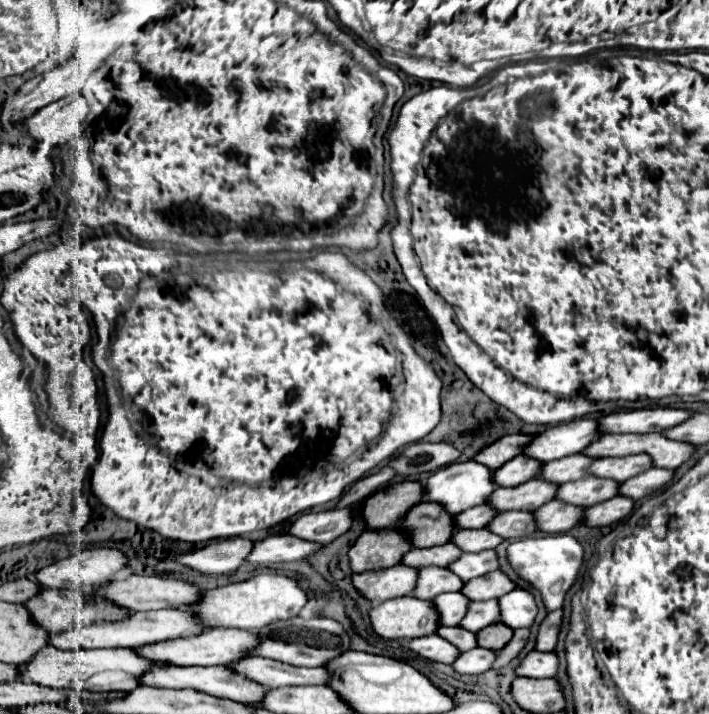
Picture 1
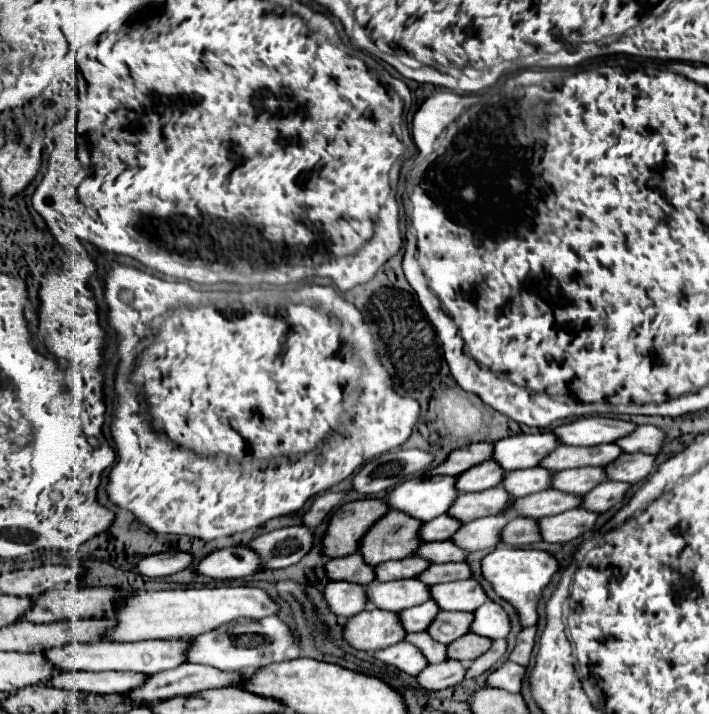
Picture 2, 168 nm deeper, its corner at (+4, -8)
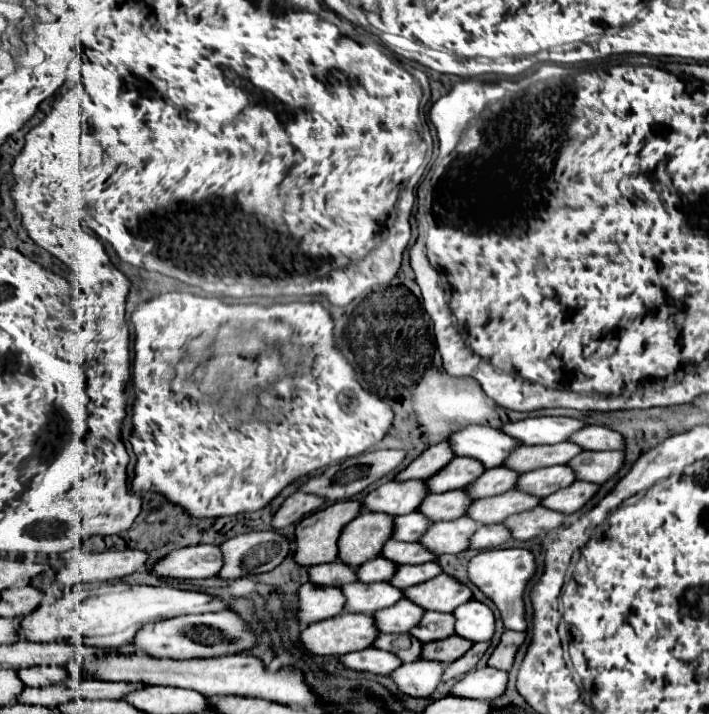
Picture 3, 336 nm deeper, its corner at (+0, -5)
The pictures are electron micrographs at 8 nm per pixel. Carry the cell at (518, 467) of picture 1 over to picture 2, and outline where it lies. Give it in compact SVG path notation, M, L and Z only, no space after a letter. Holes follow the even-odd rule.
M485 460L469 468L469 472L461 472L461 476L457 476L457 490L459 492L481 492L481 490L497 486L503 476L505 472L499 468L497 462Z

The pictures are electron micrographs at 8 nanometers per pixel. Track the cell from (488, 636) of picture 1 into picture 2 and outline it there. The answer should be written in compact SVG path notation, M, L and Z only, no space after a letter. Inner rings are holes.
M465 634L461 636L459 640L455 640L453 644L449 644L449 656L451 660L459 660L459 662L469 662L469 660L475 660L479 658L481 654L485 654L491 646L491 640L489 638L483 638L483 636L477 636L477 634Z

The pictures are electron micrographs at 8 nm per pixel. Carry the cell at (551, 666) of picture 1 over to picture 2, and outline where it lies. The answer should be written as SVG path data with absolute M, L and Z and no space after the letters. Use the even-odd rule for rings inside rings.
M505 662L503 666L499 666L497 670L493 670L487 678L487 686L489 688L501 688L507 692L519 692L525 680L525 668L519 664L511 664Z

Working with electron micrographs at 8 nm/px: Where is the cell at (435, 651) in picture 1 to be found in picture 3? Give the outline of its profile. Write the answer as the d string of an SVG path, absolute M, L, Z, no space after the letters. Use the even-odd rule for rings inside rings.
M361 649L353 651L341 657L341 661L357 671L371 671L371 673L381 673L381 675L391 675L395 669L399 669L403 663L395 653L383 651L383 649Z

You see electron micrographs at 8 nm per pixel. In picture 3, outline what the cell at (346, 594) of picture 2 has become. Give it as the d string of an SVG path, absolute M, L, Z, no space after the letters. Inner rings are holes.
M309 583L301 585L299 597L299 621L305 625L337 617L345 611L345 595L341 587L321 587Z

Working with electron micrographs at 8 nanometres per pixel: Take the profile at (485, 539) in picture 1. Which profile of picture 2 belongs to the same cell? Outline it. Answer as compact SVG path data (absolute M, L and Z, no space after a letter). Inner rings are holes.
M443 540L443 542L425 542L421 548L417 548L415 556L421 556L423 560L429 560L431 564L443 564L443 562L463 562L465 560L465 550L457 548L453 542Z

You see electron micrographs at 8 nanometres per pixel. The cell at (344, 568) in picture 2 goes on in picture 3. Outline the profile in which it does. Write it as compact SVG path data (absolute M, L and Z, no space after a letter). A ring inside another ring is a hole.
M333 561L333 563L321 563L321 565L313 565L309 569L309 581L315 585L337 585L343 587L347 583L355 583L357 573L351 565L343 563L343 561Z

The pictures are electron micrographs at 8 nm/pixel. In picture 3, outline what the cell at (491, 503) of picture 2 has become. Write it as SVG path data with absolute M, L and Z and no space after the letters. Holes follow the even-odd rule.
M457 489L449 493L433 493L425 499L421 513L433 521L453 521L467 515L475 499L467 493L467 489Z

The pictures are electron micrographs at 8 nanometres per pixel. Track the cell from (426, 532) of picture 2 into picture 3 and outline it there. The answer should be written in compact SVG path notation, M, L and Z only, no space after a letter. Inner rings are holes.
M409 513L405 517L397 517L397 533L393 533L393 539L419 541L429 529L429 525L431 521L427 517L421 517L421 513Z

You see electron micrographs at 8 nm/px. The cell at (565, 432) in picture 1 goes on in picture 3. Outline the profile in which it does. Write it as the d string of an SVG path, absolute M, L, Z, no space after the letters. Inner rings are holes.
M469 425L453 433L449 443L453 445L455 455L479 459L487 469L501 467L509 453L523 445L519 439L509 437L507 433L483 425Z

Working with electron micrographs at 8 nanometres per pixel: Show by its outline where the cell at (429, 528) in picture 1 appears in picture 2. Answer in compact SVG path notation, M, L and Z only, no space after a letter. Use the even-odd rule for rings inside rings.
M389 510L373 530L365 532L361 538L361 556L365 556L365 564L377 566L387 560L401 560L413 556L419 548L421 540L417 536L421 522L401 514L397 510Z

